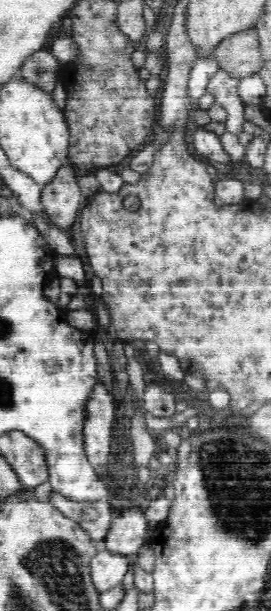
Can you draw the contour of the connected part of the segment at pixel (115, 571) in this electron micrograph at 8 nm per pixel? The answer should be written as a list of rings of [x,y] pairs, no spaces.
[[[99,547],[97,554],[92,558],[90,569],[93,583],[100,592],[112,588],[114,584],[123,582],[124,575],[130,570],[130,556],[120,552],[112,552],[107,548]]]

